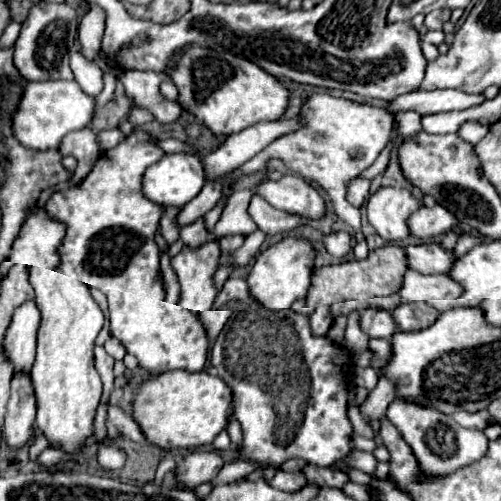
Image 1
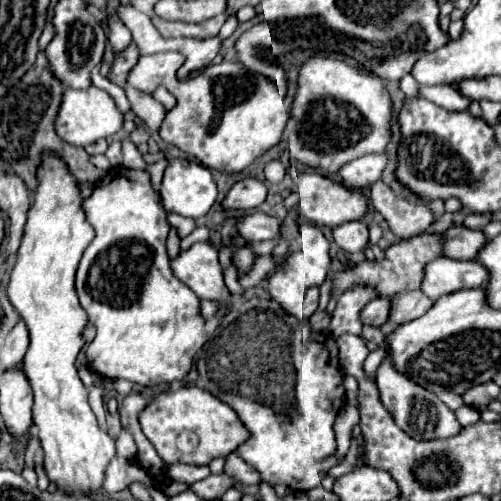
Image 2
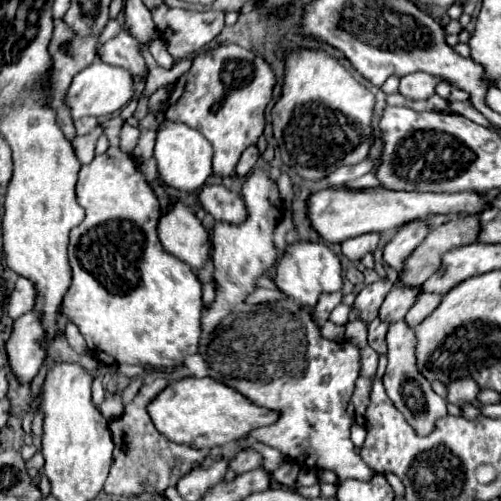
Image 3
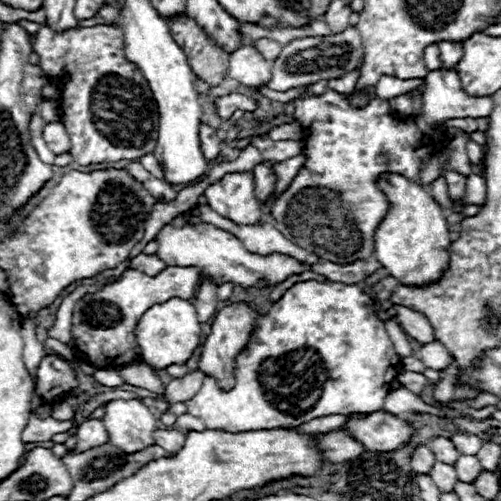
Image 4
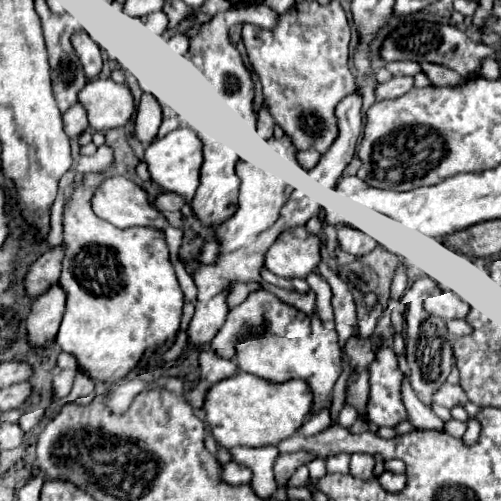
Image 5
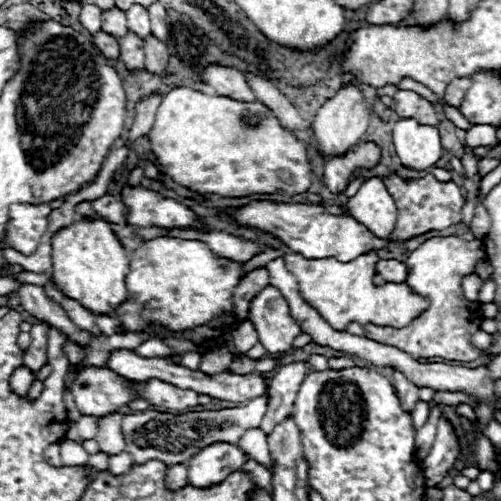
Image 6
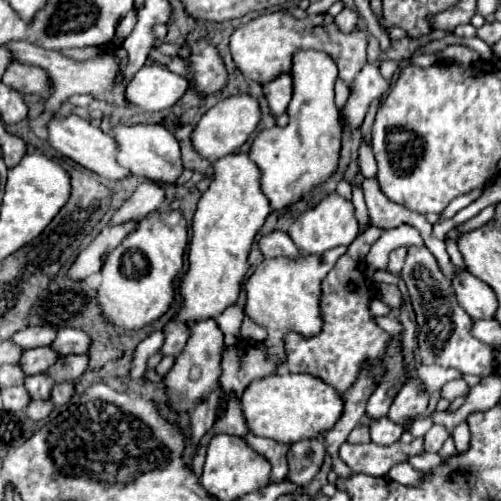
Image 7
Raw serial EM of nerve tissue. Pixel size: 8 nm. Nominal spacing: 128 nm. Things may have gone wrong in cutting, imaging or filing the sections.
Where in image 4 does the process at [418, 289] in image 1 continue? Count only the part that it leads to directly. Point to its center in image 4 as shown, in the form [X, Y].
[201, 3]

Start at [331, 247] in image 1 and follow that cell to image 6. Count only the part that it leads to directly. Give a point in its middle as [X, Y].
[283, 385]

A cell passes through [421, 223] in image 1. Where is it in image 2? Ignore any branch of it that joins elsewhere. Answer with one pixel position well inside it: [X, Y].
[404, 220]

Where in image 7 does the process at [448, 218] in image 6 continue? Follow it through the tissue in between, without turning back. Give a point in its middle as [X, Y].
[207, 66]

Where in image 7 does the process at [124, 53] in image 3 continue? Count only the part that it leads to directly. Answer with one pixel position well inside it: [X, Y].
[84, 3]

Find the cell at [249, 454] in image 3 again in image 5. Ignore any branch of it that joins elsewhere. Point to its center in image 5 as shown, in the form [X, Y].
[287, 465]

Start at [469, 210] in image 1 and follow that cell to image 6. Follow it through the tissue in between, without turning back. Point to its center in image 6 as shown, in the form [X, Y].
[359, 445]

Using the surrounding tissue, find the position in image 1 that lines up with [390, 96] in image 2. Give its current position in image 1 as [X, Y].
[374, 113]

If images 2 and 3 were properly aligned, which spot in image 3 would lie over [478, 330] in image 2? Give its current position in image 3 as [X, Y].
[470, 322]

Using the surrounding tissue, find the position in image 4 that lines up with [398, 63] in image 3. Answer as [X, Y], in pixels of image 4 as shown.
[32, 153]

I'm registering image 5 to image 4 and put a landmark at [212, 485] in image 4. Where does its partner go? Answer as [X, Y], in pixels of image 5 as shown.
[12, 171]

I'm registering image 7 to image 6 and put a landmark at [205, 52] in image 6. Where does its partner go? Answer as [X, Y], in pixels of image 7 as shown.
[44, 294]

